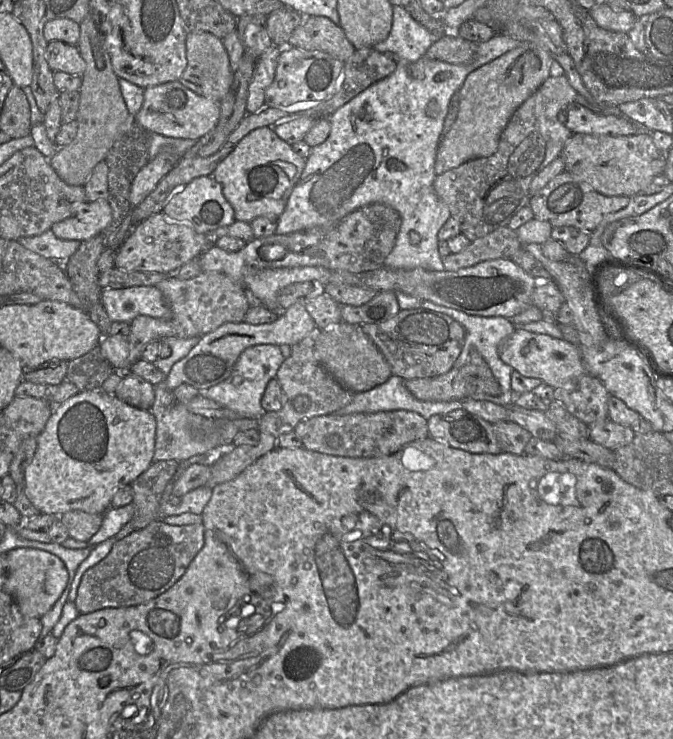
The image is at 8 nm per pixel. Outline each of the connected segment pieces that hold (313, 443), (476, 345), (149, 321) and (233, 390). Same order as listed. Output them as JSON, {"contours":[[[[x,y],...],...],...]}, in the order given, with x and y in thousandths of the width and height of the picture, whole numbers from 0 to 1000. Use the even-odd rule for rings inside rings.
{"contours":[[[[605,555],[566,556],[557,559],[527,559],[517,562],[480,562],[446,570],[435,582],[449,598],[449,605],[493,617],[507,618],[569,618],[591,612],[603,601],[633,594],[637,590],[634,568],[624,560]],[[492,587],[502,587],[508,594],[504,606],[492,606],[484,595]]],[[[627,407],[627,413],[624,414],[624,417],[651,424],[658,424],[667,428],[669,430],[675,432],[689,442],[692,448],[689,468],[682,483],[678,486],[673,498],[688,497],[695,487],[700,475],[706,474],[718,483],[721,490],[725,493],[728,501],[731,502],[731,506],[734,507],[734,510],[743,521],[744,532],[740,536],[710,532],[701,535],[697,539],[701,539],[707,543],[725,543],[730,545],[738,544],[744,545],[749,549],[759,548],[762,545],[759,526],[759,506],[764,502],[764,499],[759,495],[750,493],[741,482],[743,467],[747,463],[750,463],[765,448],[765,440],[759,436],[759,433],[749,429],[713,429],[695,426],[681,419],[649,413],[639,407]]],[[[299,368],[291,375],[278,379],[250,373],[235,382],[230,388],[241,395],[248,407],[254,418],[254,429],[236,432],[207,426],[198,432],[190,455],[195,494],[210,486],[212,474],[224,461],[239,461],[248,456],[300,456],[334,437],[361,436],[376,411],[361,386],[327,368]]],[[[379,467],[364,472],[349,491],[342,509],[305,529],[296,529],[303,537],[321,543],[351,559],[355,566],[385,567],[392,559],[388,540],[397,520],[410,512],[413,499],[422,488],[412,467]]]]}

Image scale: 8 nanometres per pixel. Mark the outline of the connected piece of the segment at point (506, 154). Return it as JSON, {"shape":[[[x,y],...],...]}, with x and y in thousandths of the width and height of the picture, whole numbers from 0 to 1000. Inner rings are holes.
{"shape":[[[838,100],[829,104],[816,103],[762,153],[743,183],[736,207],[701,215],[652,238],[648,237],[643,248],[646,261],[666,279],[670,292],[682,302],[685,315],[700,327],[743,307],[755,306],[765,290],[785,277],[789,245],[832,211],[837,198],[851,181],[829,162],[829,153],[838,143],[853,138],[857,127]]]}

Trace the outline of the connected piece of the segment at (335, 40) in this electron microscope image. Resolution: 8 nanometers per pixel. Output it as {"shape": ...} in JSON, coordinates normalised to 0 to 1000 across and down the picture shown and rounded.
{"shape":[[[453,22],[434,43],[428,62],[449,68],[473,68],[513,84],[529,65],[504,34],[481,22]]]}

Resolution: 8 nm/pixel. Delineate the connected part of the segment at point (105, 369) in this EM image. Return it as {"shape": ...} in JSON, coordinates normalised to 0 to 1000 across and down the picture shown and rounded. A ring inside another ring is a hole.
{"shape":[[[141,470],[128,479],[101,488],[98,514],[107,517],[117,529],[152,528],[152,520],[168,503],[168,497],[150,479],[149,471]]]}

